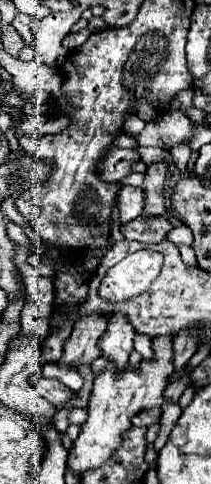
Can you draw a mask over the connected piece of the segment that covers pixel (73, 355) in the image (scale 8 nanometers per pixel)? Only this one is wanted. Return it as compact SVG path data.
M88 315L88 319L80 319L74 323L74 331L64 343L64 355L58 361L64 367L72 367L70 363L92 363L100 357L100 335L106 331L110 315Z

